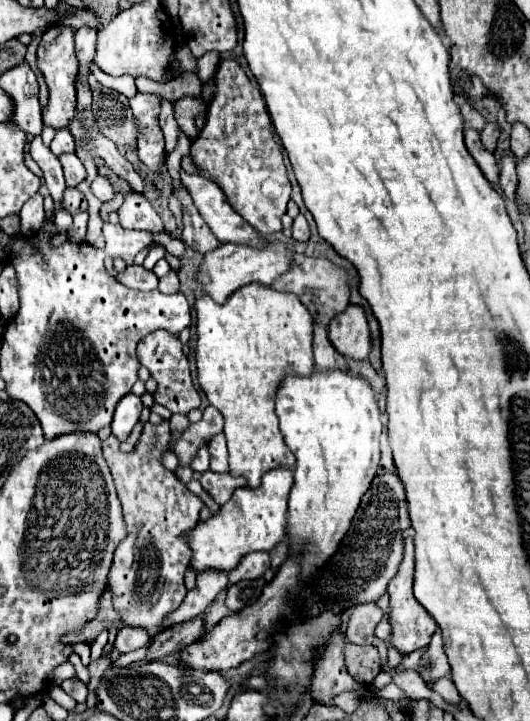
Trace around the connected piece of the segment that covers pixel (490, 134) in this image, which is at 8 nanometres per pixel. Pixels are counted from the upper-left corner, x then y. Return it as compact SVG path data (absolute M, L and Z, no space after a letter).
M488 123L488 125L482 129L480 137L482 137L482 145L486 147L486 151L494 153L494 149L496 149L496 141L498 141L498 129L496 129L496 125Z

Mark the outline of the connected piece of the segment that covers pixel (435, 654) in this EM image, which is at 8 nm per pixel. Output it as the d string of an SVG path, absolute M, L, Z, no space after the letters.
M436 629L436 633L432 635L432 641L428 645L428 651L424 655L422 667L420 667L420 677L424 681L432 681L438 677L446 677L450 675L450 665L448 665L448 657L444 653L444 645L442 645L442 633L440 629Z

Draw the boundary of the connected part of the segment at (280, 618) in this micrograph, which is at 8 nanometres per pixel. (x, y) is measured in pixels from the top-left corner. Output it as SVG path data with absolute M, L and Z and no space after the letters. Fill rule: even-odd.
M382 469L380 475L374 477L372 487L366 491L366 495L362 497L362 503L352 519L352 525L348 529L348 533L344 535L342 543L338 545L338 551L308 579L302 579L302 553L292 553L280 567L280 571L276 573L276 577L264 587L258 603L252 603L250 607L244 607L242 611L222 619L214 631L206 633L200 641L188 645L188 649L182 655L180 665L190 667L190 669L202 669L202 671L224 671L224 669L232 669L238 667L240 663L252 659L254 655L266 653L272 649L274 645L274 633L280 633L284 629L284 625L294 625L298 623L298 619L302 617L316 617L324 605L340 605L342 609L350 609L354 605L360 603L372 603L378 601L384 593L386 593L386 585L388 581L396 575L398 565L402 561L402 551L404 551L404 531L410 527L410 517L408 517L408 503L406 503L406 493L402 487L402 481L398 477L396 471L388 471ZM264 631L266 639L258 639L258 633Z

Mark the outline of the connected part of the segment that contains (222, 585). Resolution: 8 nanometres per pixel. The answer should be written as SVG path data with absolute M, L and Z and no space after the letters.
M214 569L198 571L196 587L192 591L188 591L182 605L164 619L164 625L182 623L196 615L202 615L208 609L208 605L216 599L216 595L222 589L226 589L228 585L230 585L230 581L228 581L226 571L214 571Z

